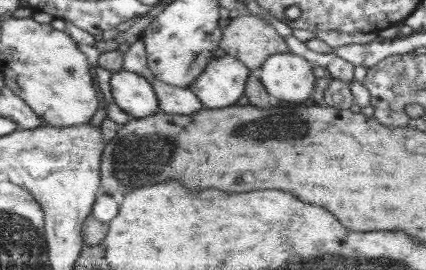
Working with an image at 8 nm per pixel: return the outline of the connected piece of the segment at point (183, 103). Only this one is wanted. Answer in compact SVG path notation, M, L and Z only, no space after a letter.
M157 77L151 81L160 96L160 113L191 115L203 109L191 87L173 86Z

